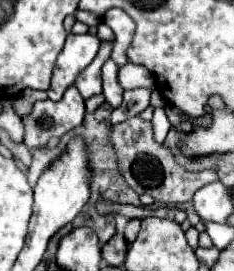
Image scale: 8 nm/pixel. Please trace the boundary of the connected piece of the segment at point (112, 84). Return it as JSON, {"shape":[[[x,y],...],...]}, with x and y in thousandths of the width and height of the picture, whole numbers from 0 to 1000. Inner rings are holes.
{"shape":[[[474,218],[449,225],[449,240],[440,240],[440,351],[474,395],[509,395],[526,373],[526,328],[509,314],[500,269],[509,269],[509,247],[491,240],[491,225],[474,225]]]}

